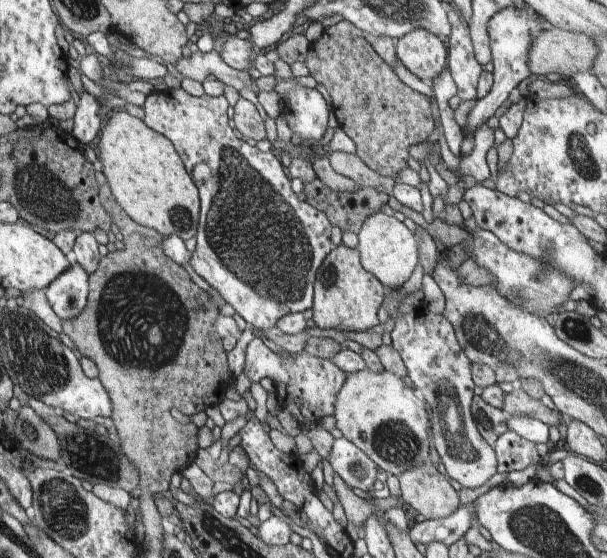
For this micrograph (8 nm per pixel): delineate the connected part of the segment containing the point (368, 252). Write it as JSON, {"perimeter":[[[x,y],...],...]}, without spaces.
{"perimeter":[[[379,211],[367,218],[358,234],[357,250],[362,253],[362,263],[379,282],[389,289],[399,289],[404,282],[409,280],[413,270],[417,268],[417,242],[413,232],[396,217],[388,216]]]}

